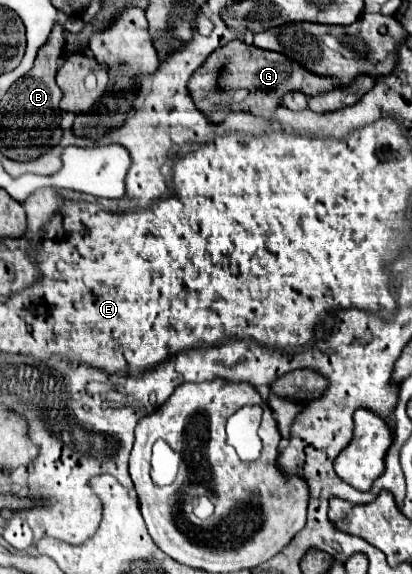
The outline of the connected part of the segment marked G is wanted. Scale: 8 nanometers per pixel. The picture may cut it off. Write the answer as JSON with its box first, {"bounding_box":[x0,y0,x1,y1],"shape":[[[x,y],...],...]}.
{"bounding_box":[187,40,337,124],"shape":[[[241,40],[229,42],[229,46],[221,46],[215,50],[205,64],[201,64],[195,74],[187,82],[187,90],[197,106],[209,122],[221,124],[225,114],[229,112],[251,112],[261,118],[271,118],[273,112],[283,104],[283,96],[287,92],[303,92],[305,96],[327,94],[337,86],[331,78],[321,78],[309,74],[305,68],[297,66],[283,54],[261,50],[257,46],[247,46]]]}

